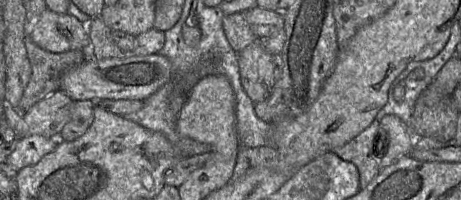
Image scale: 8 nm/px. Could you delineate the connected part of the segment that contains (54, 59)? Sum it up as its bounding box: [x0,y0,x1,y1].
[18,34,85,115]

